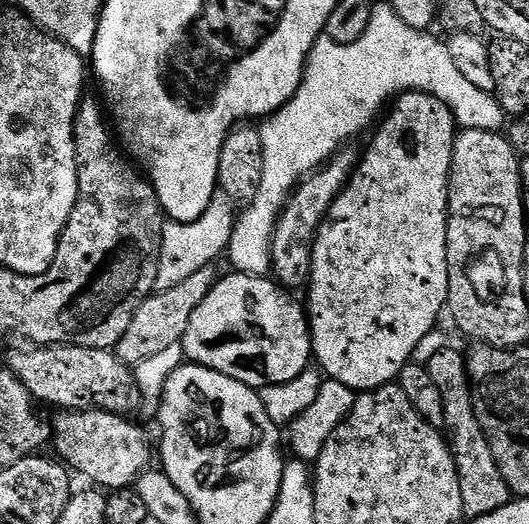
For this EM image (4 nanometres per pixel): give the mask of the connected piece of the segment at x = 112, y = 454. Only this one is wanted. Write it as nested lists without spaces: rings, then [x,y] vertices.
[[[64,409],[58,415],[56,423],[54,419],[54,444],[64,454],[63,462],[97,479],[101,488],[132,487],[149,470],[148,462],[154,459],[153,444],[148,444],[143,429],[135,427],[131,418],[95,409]]]

